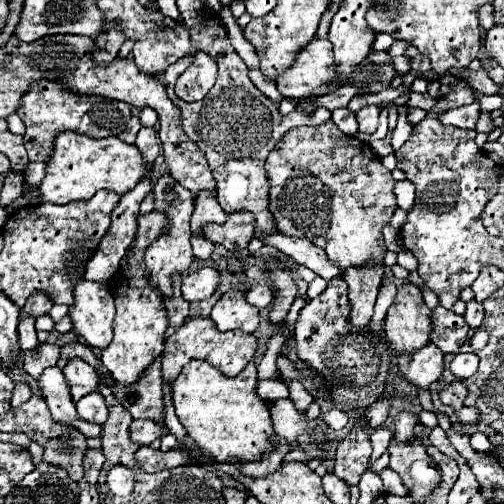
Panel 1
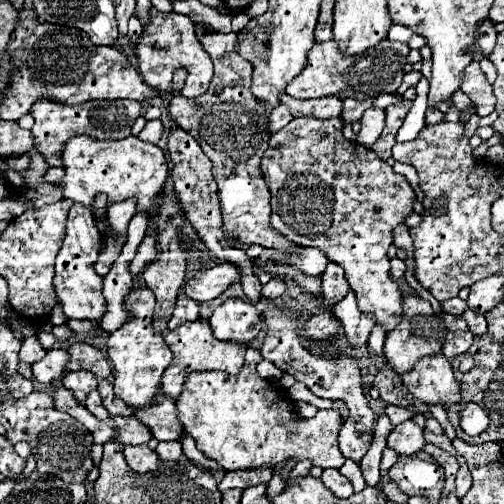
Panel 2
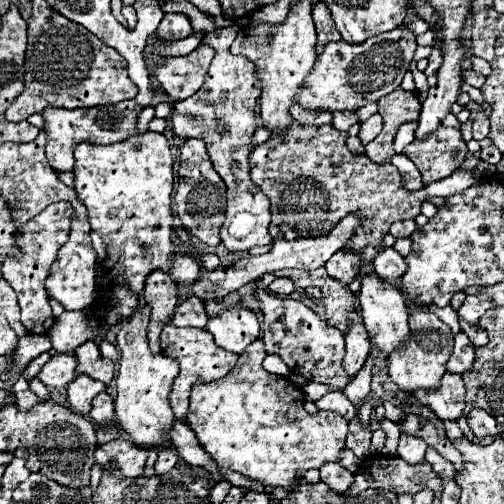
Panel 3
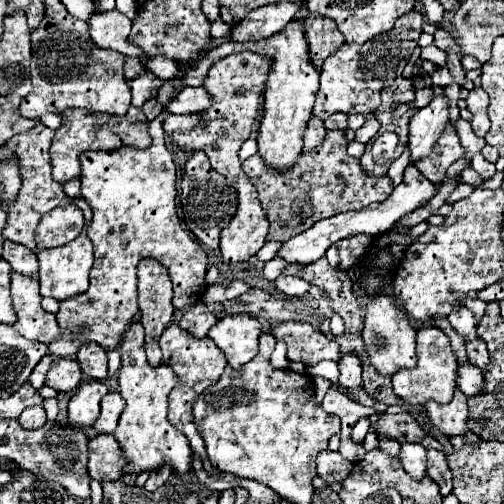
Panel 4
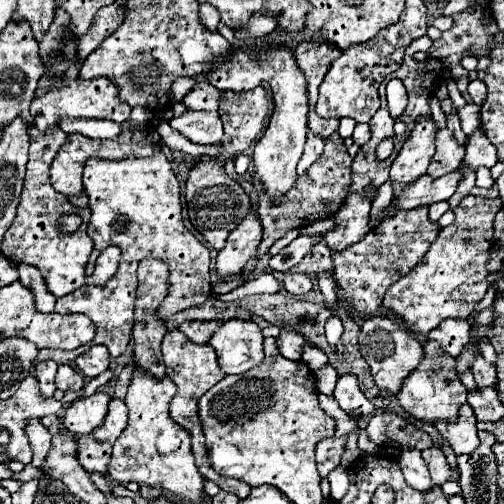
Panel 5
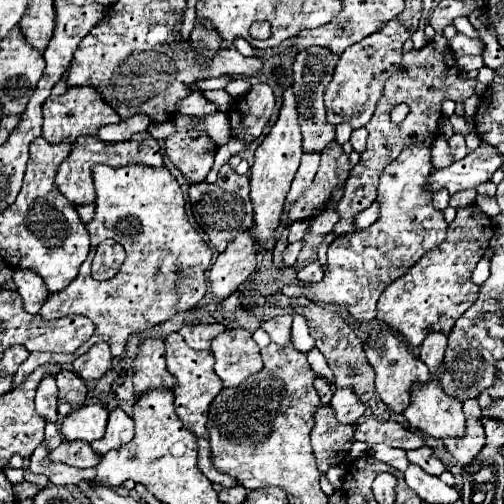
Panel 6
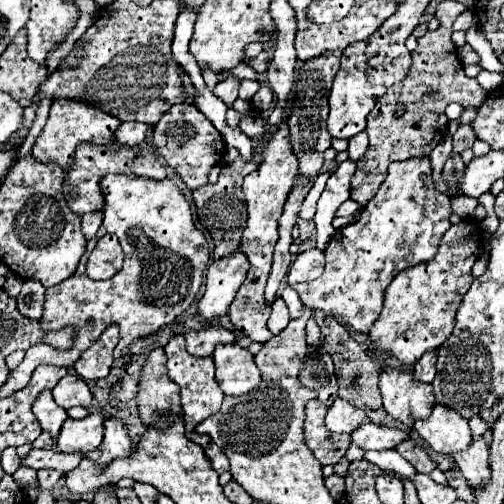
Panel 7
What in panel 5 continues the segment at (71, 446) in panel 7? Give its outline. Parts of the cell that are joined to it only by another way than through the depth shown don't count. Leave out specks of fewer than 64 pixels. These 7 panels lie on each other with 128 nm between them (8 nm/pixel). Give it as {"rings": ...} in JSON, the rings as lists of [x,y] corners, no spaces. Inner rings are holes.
{"rings":[[[96,392],[88,398],[80,398],[80,400],[72,402],[62,420],[68,434],[88,436],[96,428],[100,428],[100,424],[104,424],[106,412],[108,412],[108,402],[110,402],[110,396],[102,394],[102,392]]]}

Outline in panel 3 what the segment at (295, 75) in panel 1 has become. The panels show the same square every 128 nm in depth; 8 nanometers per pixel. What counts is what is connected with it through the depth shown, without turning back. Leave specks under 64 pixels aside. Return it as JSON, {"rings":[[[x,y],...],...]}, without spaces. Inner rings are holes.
{"rings":[[[396,26],[390,32],[382,32],[364,44],[348,44],[344,40],[330,42],[318,56],[312,74],[306,78],[296,100],[302,108],[314,112],[358,110],[370,102],[378,102],[382,96],[400,86],[416,50],[416,34],[404,26]]]}

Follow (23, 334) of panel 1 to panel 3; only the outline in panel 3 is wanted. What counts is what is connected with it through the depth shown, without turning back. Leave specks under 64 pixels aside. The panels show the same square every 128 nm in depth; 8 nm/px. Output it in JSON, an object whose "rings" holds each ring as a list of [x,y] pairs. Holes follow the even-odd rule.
{"rings":[[[44,352],[42,356],[38,356],[36,360],[32,360],[32,362],[28,364],[28,368],[24,370],[24,374],[22,374],[22,376],[24,376],[26,380],[36,378],[36,376],[38,376],[38,372],[40,372],[40,368],[42,368],[42,366],[44,366],[48,360],[50,360],[50,352]]]}

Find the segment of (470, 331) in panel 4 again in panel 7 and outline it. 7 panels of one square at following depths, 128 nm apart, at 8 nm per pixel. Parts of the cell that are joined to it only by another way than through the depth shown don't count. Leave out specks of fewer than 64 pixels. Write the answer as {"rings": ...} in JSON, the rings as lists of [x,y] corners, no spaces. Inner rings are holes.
{"rings":[[[428,352],[424,354],[412,368],[412,376],[416,382],[432,382],[434,374],[436,374],[436,352]]]}

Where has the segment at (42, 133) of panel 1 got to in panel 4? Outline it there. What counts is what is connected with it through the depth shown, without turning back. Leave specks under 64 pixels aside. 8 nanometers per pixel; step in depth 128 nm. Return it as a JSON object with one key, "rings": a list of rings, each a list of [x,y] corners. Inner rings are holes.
{"rings":[[[130,106],[128,114],[124,116],[112,116],[112,114],[92,114],[86,110],[68,110],[62,112],[62,126],[56,130],[56,136],[52,140],[50,156],[52,156],[52,172],[54,180],[58,184],[66,184],[74,178],[80,178],[80,154],[86,150],[118,150],[124,146],[134,148],[148,148],[152,144],[152,138],[148,134],[148,120],[142,114],[140,108]]]}

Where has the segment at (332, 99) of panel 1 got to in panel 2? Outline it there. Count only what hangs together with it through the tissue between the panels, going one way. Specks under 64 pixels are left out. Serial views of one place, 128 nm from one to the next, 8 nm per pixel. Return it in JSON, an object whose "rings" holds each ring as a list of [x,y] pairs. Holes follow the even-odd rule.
{"rings":[[[282,94],[280,102],[290,108],[292,116],[312,116],[312,118],[334,118],[340,114],[342,108],[342,100],[336,96],[316,100],[296,100],[288,94]]]}

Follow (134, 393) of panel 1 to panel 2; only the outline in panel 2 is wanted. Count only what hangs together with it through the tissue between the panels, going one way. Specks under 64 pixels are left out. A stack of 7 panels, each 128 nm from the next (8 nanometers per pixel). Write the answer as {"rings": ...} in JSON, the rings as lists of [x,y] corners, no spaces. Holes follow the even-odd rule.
{"rings":[[[160,392],[160,396],[156,396],[156,404],[152,408],[144,408],[140,412],[134,414],[136,418],[140,418],[154,434],[156,440],[176,440],[182,442],[184,436],[184,428],[178,420],[178,412],[176,412],[176,402],[168,396],[164,396]]]}

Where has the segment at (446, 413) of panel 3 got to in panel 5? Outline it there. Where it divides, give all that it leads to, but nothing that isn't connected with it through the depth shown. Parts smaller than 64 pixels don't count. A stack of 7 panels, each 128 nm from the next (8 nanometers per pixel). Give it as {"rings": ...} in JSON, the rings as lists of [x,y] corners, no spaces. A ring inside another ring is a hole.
{"rings":[[[464,404],[460,408],[458,422],[438,422],[434,424],[442,438],[452,446],[452,450],[460,454],[470,454],[480,446],[478,440],[478,428],[476,428],[476,416],[470,408],[470,404]]]}

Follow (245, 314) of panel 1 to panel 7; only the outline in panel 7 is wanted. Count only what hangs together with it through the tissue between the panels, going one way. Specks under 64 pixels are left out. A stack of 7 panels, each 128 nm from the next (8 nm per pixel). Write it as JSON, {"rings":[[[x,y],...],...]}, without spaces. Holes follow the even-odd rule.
{"rings":[[[220,344],[212,358],[216,364],[216,382],[226,396],[248,394],[260,384],[260,370],[256,368],[254,358],[240,344]]]}

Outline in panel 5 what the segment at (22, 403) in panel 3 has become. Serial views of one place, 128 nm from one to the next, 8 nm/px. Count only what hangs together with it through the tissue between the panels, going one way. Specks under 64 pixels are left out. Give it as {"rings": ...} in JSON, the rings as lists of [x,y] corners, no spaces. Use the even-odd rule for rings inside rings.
{"rings":[[[34,420],[28,424],[28,438],[30,438],[30,446],[32,446],[32,452],[34,452],[34,460],[32,464],[36,468],[42,468],[50,448],[52,448],[52,436],[50,432],[42,426],[40,420]]]}

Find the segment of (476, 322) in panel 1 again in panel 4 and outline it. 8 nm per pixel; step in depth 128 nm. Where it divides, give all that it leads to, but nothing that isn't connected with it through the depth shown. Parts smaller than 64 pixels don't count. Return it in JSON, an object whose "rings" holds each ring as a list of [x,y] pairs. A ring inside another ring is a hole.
{"rings":[[[476,338],[476,340],[468,342],[468,344],[466,344],[466,350],[468,350],[468,358],[470,358],[474,364],[478,364],[478,368],[480,368],[482,372],[486,372],[488,362],[490,362],[490,356],[488,356],[488,350],[486,350],[484,340]]]}

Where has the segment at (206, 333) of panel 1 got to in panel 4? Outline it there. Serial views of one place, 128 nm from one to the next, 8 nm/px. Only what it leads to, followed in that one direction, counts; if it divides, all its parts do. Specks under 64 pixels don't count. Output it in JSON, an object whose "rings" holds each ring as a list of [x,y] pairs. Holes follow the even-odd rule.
{"rings":[[[172,324],[168,326],[162,336],[160,336],[160,348],[162,348],[162,362],[168,364],[170,368],[174,368],[176,376],[178,376],[178,384],[174,386],[174,390],[170,392],[168,396],[168,420],[180,430],[186,434],[186,438],[190,440],[190,448],[194,454],[198,454],[202,458],[202,464],[204,464],[204,470],[208,470],[208,474],[220,474],[216,472],[212,466],[210,466],[210,460],[206,456],[206,446],[204,446],[204,440],[202,436],[198,434],[196,426],[194,426],[194,418],[192,418],[192,404],[194,400],[212,384],[218,382],[222,370],[226,368],[226,356],[224,352],[220,352],[220,348],[216,348],[216,344],[212,344],[212,340],[206,336],[206,338],[194,338],[192,334],[188,334],[186,330],[182,330],[180,326]]]}

